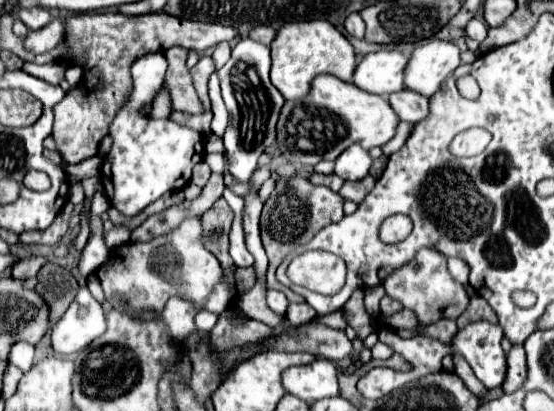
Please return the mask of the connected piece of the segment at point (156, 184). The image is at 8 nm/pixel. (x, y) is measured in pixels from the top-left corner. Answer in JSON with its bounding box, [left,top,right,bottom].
[107,53,205,217]

